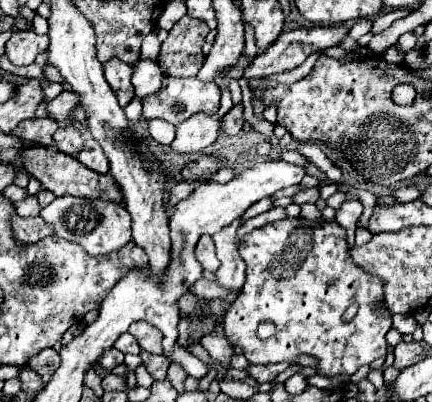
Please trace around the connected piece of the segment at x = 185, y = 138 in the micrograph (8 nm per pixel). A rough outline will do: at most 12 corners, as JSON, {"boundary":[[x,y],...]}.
{"boundary":[[193,114],[177,124],[171,148],[201,152],[217,140],[219,122]]}

